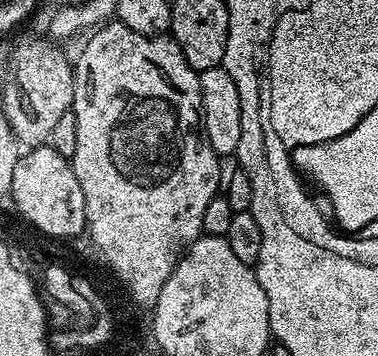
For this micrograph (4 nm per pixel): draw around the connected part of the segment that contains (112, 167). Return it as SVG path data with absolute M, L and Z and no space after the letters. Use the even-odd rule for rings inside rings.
M117 20L108 21L100 25L90 35L91 39L83 46L79 59L74 59L73 69L75 83L73 84L73 100L71 109L77 120L77 152L69 159L73 172L77 176L77 184L81 184L81 196L85 196L85 212L91 219L91 227L98 238L100 255L110 255L116 269L128 278L128 285L136 290L136 298L142 308L154 307L155 301L161 296L161 288L165 288L165 280L175 271L175 265L196 238L203 234L203 221L205 220L205 207L209 200L213 200L220 193L221 178L219 182L220 155L215 153L209 144L207 135L203 132L203 119L201 117L201 84L199 74L185 60L181 48L170 36L156 36L150 38L141 32L133 32L125 28Z

